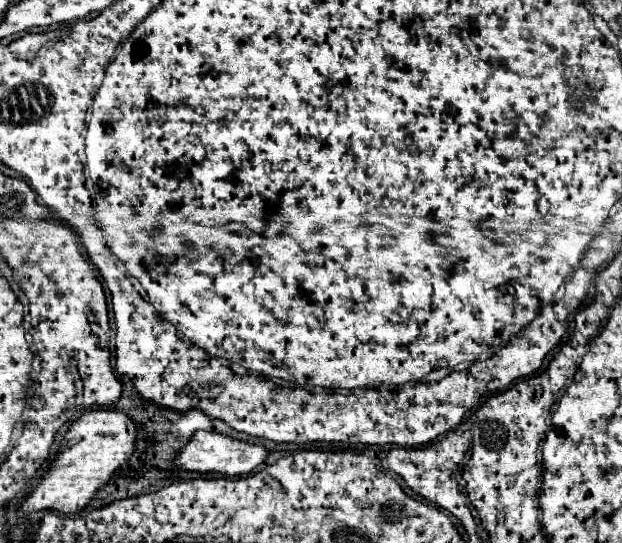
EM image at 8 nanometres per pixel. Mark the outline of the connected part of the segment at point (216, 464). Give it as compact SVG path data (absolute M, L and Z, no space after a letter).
M196 431L194 437L182 447L178 455L178 465L188 471L198 471L198 473L228 473L228 475L248 475L252 473L258 465L262 465L268 459L270 451L264 445L254 445L248 441L238 441L220 433L210 433L210 431Z

